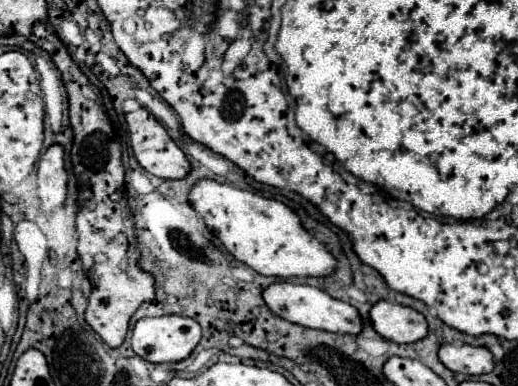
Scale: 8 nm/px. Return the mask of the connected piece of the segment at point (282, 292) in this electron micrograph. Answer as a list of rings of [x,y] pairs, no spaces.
[[[287,281],[273,283],[263,291],[263,301],[275,315],[291,323],[303,325],[303,327],[335,331],[335,333],[351,333],[351,335],[357,335],[361,331],[361,317],[353,305],[333,299],[325,291],[315,289],[311,285],[297,285],[297,283],[287,283]]]

